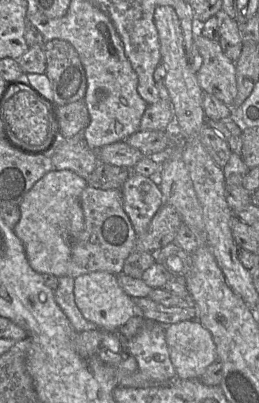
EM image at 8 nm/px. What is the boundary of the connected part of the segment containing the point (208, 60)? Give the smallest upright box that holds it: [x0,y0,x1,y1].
[194,28,237,107]

